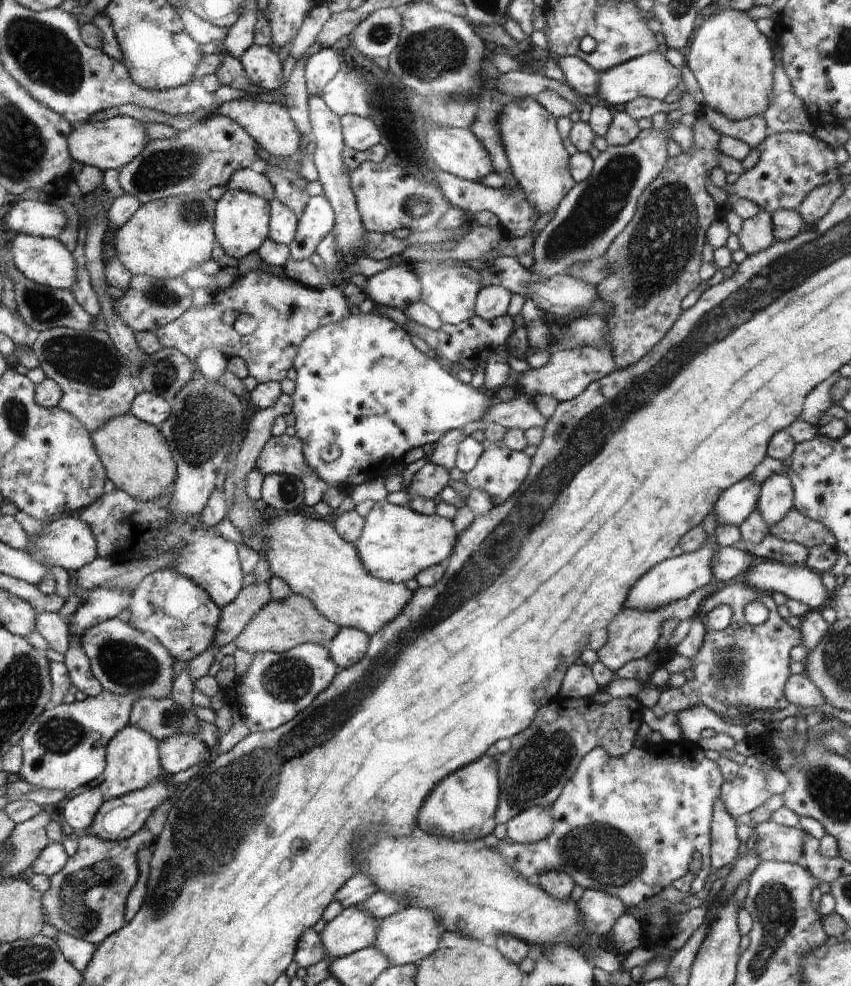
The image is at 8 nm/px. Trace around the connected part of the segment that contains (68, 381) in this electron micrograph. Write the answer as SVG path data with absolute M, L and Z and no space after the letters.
M52 327L39 332L31 349L47 378L55 380L61 388L62 396L57 407L80 420L90 433L98 431L108 419L131 410L138 394L135 380L130 375L129 363L114 347L108 332Z

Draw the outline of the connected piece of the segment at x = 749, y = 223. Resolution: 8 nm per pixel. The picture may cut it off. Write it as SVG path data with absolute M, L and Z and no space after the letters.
M760 210L756 216L744 219L737 234L741 249L746 254L753 255L770 248L775 241L773 229L771 215L766 211Z

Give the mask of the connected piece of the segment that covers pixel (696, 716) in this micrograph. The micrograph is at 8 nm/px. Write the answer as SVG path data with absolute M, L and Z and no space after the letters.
M700 704L676 715L682 736L691 741L699 740L700 732L708 728L715 733L730 736L735 742L747 736L745 722L726 720Z

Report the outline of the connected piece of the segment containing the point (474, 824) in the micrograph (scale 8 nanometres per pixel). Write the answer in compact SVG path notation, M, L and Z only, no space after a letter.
M484 755L484 760L476 760L476 764L468 764L468 768L460 768L456 776L448 776L436 792L432 792L432 800L424 804L418 814L416 826L426 833L445 836L452 840L474 842L488 836L497 822L494 814L498 808L500 784L498 784L498 759L500 755Z

